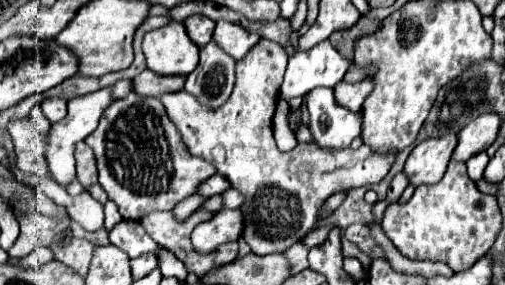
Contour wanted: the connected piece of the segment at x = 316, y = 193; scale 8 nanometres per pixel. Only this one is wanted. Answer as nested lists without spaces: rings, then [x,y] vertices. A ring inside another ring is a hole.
[[[261,38],[261,42],[255,44],[243,60],[235,62],[233,94],[217,110],[209,110],[201,106],[185,90],[161,96],[161,102],[169,118],[181,132],[181,138],[189,148],[189,152],[193,156],[199,156],[211,162],[217,168],[217,172],[229,180],[231,188],[239,190],[245,196],[245,202],[239,208],[243,212],[243,238],[251,246],[251,252],[255,254],[285,252],[295,242],[301,242],[303,236],[307,236],[315,226],[319,210],[331,194],[339,190],[351,190],[357,186],[381,182],[395,160],[395,154],[377,154],[369,146],[361,146],[359,150],[351,150],[351,148],[329,150],[329,148],[319,148],[317,144],[297,144],[295,150],[289,150],[289,152],[277,150],[275,138],[273,138],[273,116],[277,110],[279,86],[283,82],[283,70],[287,68],[287,58],[289,54],[283,46]]]

